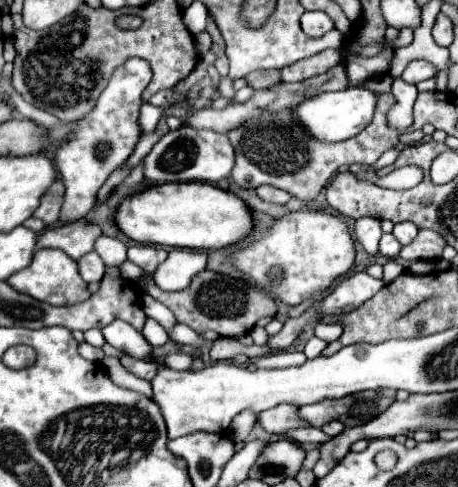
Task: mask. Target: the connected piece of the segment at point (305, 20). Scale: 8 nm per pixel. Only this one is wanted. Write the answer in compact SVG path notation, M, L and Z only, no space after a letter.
M304 12L300 18L300 24L302 24L302 30L312 38L320 38L326 32L334 30L332 20L324 12Z

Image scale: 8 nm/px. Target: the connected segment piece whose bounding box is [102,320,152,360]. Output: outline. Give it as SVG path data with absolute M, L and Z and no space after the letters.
M114 320L106 328L102 328L102 334L110 346L136 360L148 360L148 356L152 354L152 346L148 344L148 340L140 332L136 332L128 322Z

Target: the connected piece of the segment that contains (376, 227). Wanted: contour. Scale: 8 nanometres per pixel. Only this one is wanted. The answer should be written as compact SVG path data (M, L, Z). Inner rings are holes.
M372 216L358 218L356 226L354 226L354 234L356 234L356 240L362 244L362 248L368 254L376 254L378 252L378 242L380 242L380 236L382 236L380 220L376 220Z

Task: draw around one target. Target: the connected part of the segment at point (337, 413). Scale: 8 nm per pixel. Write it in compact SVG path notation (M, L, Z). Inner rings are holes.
M394 390L362 392L340 400L322 400L318 404L298 408L298 416L314 428L322 428L326 422L340 420L344 426L358 426L380 412L384 412L396 398Z

